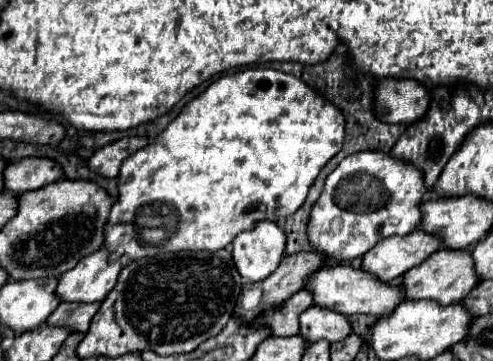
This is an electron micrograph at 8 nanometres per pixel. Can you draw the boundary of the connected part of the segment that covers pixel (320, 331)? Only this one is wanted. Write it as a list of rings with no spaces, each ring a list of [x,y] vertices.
[[[317,305],[303,311],[299,321],[301,321],[301,335],[307,339],[307,343],[315,343],[319,339],[335,343],[351,333],[351,321],[345,315]]]

